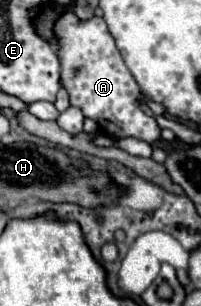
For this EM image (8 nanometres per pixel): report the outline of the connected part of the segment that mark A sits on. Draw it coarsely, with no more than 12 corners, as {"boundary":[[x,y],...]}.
{"boundary":[[102,17],[56,45],[70,105],[112,139],[156,143],[142,91]]}

